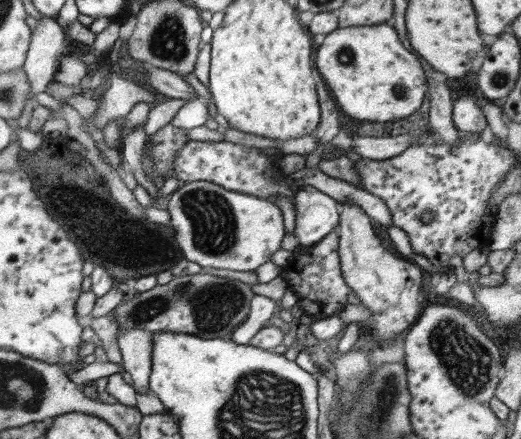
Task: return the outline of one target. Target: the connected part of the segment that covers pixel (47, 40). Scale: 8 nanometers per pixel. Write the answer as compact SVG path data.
M42 16L36 20L22 66L33 99L46 90L46 84L52 81L60 57L70 49L64 37L65 32L52 17Z

